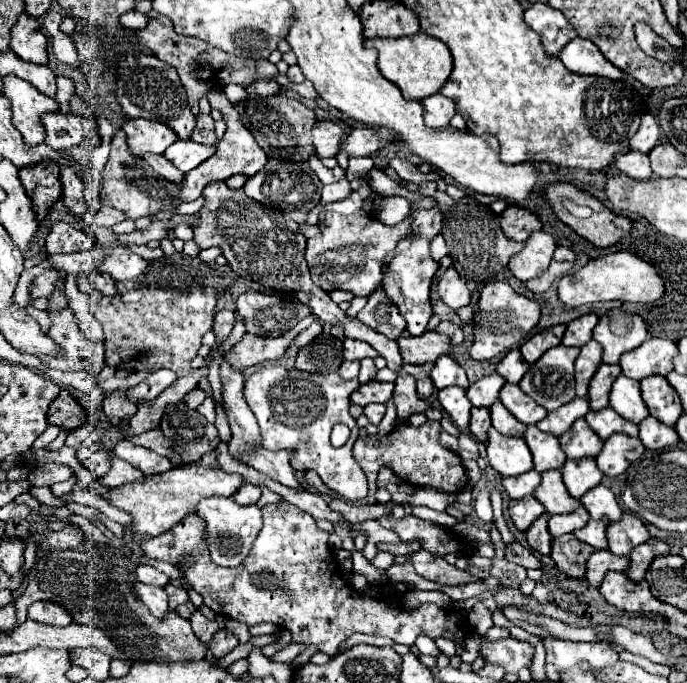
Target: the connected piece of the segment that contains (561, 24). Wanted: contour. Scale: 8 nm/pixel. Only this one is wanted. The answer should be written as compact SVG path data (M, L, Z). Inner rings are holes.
M531 3L523 11L523 19L535 33L539 33L545 51L551 55L559 55L563 45L577 35L565 15L561 15L547 3Z

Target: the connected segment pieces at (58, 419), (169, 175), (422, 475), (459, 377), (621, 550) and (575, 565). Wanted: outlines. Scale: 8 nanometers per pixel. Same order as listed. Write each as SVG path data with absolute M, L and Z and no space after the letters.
M61 389L61 393L49 405L47 421L71 431L87 421L87 411L67 389Z
M147 153L145 157L145 163L149 163L159 175L163 175L165 179L169 179L171 183L181 183L183 181L183 173L177 169L177 167L173 167L163 155L155 155L155 153Z
M427 421L427 423L423 423L421 427L413 427L413 425L409 425L409 423L399 423L399 425L395 425L395 429L393 429L389 435L385 435L385 437L379 441L377 447L371 443L369 437L367 437L365 441L363 441L363 439L357 439L357 443L355 443L355 447L353 447L353 457L355 457L355 461L359 463L359 467L365 471L365 477L367 477L370 490L370 494L363 500L363 503L367 504L375 501L374 494L375 489L378 489L377 478L379 467L383 467L383 465L389 467L397 477L401 477L401 481L405 481L405 483L409 483L409 485L415 485L415 487L429 485L429 487L439 489L439 491L443 491L443 493L459 493L459 491L463 491L463 489L467 487L465 469L463 469L463 465L461 465L461 459L459 459L453 451L449 451L447 447L443 447L443 445L439 443L439 433L441 433L441 431L443 431L443 429L441 429L441 423L437 423L437 421Z
M439 357L435 361L435 367L431 371L431 379L437 389L451 387L451 385L457 385L463 389L469 387L469 381L467 381L463 367L459 363L455 363L451 357Z
M623 513L621 521L609 523L609 529L607 529L609 551L615 555L629 555L635 545L647 543L649 539L651 535L647 527L633 513Z
M561 535L553 539L551 559L557 563L559 571L569 577L583 579L585 577L585 563L595 549L591 545L581 543L575 535Z

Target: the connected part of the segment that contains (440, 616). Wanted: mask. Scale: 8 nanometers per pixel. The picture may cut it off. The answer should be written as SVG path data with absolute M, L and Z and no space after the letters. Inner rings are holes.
M279 501L263 507L263 527L253 543L253 549L239 567L219 567L209 557L205 545L205 521L195 513L181 519L167 533L145 539L141 543L145 555L161 559L179 569L183 579L203 597L205 605L219 615L237 619L245 625L275 623L293 633L293 641L315 645L327 655L335 655L337 647L353 633L369 633L389 637L395 643L413 645L419 635L437 639L443 631L453 633L453 641L461 643L467 635L467 623L455 615L445 613L437 605L421 605L417 609L389 607L393 587L383 585L377 589L379 597L363 597L341 577L341 571L327 547L327 533L321 531L313 517ZM192 556L187 565L179 565L178 559Z

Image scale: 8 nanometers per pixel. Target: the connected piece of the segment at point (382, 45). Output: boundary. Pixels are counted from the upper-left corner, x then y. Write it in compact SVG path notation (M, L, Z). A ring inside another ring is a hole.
M423 31L415 35L405 35L405 37L377 37L377 39L365 39L367 47L375 47L379 57L377 57L377 67L383 73L385 79L395 83L405 99L415 99L421 101L423 97L429 97L433 93L439 93L439 89L445 85L449 79L449 73L453 69L453 57L449 53L449 47L443 41L437 41L435 37L425 35Z

